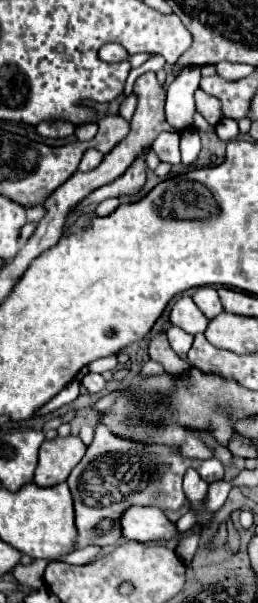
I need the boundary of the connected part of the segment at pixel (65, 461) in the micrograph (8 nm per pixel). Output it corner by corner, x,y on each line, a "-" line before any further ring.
77,436
45,440
39,448
39,464
33,482
37,486
55,486
65,482
69,472
81,462
85,450
85,444

